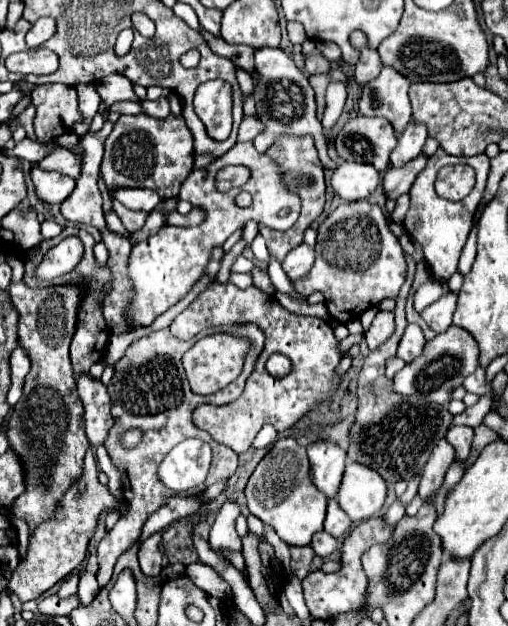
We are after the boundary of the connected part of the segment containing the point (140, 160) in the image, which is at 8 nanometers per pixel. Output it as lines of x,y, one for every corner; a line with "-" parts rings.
121,115
113,133
105,141
105,155
101,163
103,179
109,187
141,187
153,189
161,199
177,197
179,187
193,169
193,135
185,119
169,115
167,119
153,119
141,115

